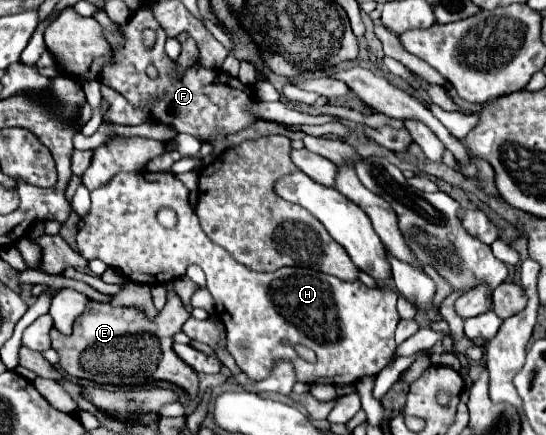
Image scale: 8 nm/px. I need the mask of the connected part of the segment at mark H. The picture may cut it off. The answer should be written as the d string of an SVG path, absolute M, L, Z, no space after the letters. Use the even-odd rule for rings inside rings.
M171 172L151 174L117 174L109 184L91 192L91 212L85 216L85 226L77 234L77 248L85 260L101 260L109 268L121 270L129 280L139 284L169 282L181 278L189 264L203 268L207 276L207 290L215 300L217 316L227 328L227 350L235 358L237 366L253 380L265 380L275 362L289 360L293 364L299 382L317 384L325 380L341 378L341 384L355 384L361 376L375 376L385 368L395 350L395 326L399 314L395 308L397 294L381 288L367 288L363 282L343 282L335 276L315 272L311 268L279 268L275 272L253 272L239 262L235 262L221 246L209 242L197 214L187 206L189 188L177 180ZM161 206L169 206L177 212L179 222L173 230L163 228L155 214ZM293 344L303 344L317 354L317 362L309 364L299 358Z

